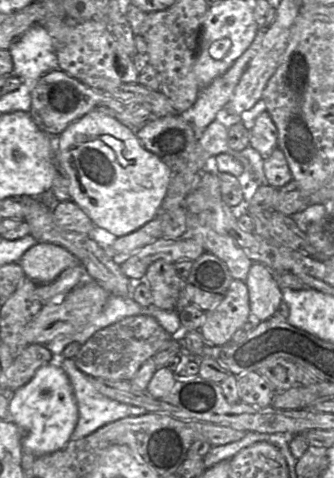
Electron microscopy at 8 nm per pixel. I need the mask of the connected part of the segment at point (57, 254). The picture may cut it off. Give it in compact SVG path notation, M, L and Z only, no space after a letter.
M38 242L29 248L18 261L25 276L37 284L57 279L65 270L79 264L78 259L65 248Z

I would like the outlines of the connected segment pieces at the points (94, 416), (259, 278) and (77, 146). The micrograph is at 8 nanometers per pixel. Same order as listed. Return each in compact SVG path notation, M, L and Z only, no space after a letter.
M60 357L58 363L71 382L78 406L78 421L70 439L81 439L121 418L146 413L144 408L108 398L100 393L93 384L94 377L89 377L82 372L73 358Z
M252 262L245 282L250 315L261 321L273 317L282 302L282 290L276 282L276 274L264 264Z
M93 110L70 124L58 137L55 160L71 200L106 237L128 235L151 221L160 211L172 180L171 169L142 145L134 132L116 118Z

